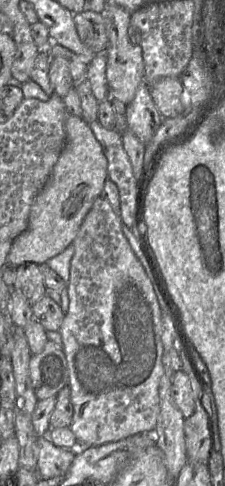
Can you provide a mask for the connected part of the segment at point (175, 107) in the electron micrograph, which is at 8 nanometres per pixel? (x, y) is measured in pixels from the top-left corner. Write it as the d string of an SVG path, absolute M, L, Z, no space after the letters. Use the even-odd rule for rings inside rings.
M163 77L149 85L151 97L163 118L181 115L184 106L181 102L183 84L180 77Z

